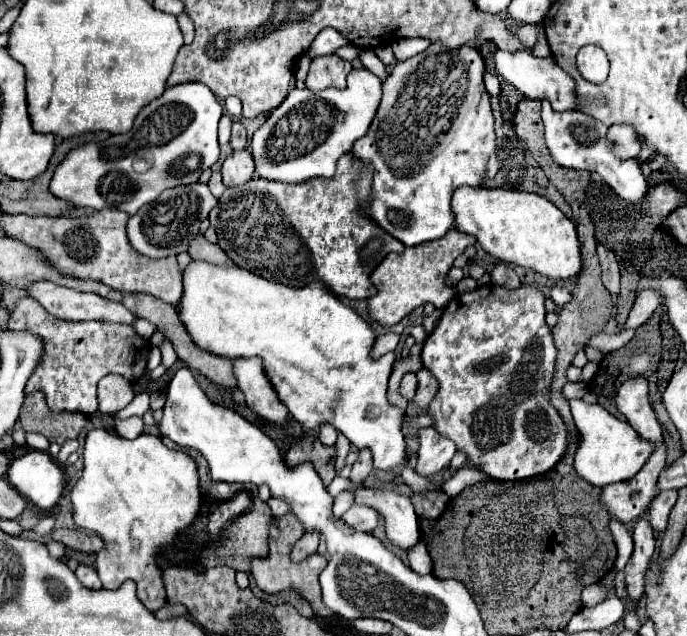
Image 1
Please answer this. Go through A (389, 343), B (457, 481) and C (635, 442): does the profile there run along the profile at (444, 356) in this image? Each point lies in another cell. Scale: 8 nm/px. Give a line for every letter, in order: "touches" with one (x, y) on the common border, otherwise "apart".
A: apart
B: touches (481, 470)
C: touches (579, 434)

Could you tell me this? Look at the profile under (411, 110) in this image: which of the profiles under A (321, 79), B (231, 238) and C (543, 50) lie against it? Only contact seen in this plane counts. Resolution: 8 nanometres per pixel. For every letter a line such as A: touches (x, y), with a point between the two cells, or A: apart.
A: apart
B: touches (369, 199)
C: apart

